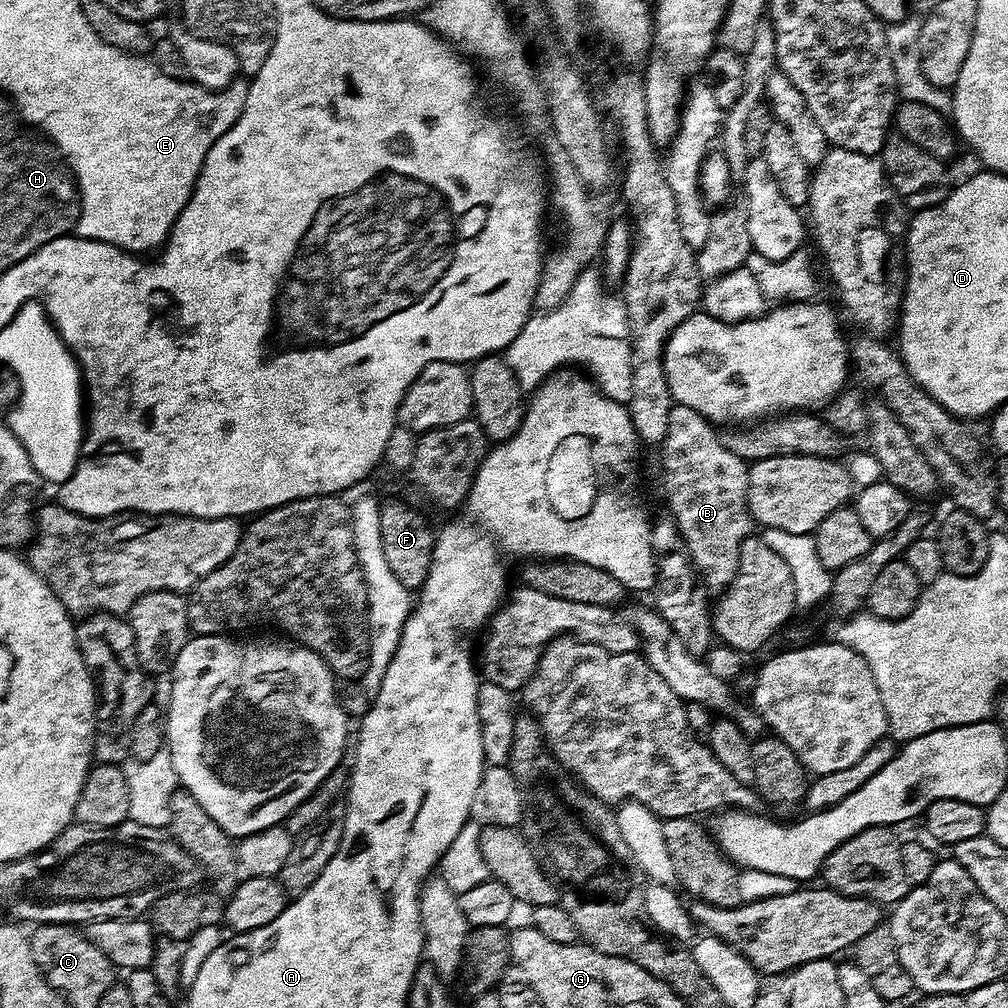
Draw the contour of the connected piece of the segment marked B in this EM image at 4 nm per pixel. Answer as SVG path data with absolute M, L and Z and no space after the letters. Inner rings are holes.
M673 403L670 410L670 422L666 426L666 438L658 446L658 452L660 452L660 480L664 483L665 490L668 491L668 508L672 511L669 512L670 518L676 523L678 530L682 534L684 545L688 547L688 556L694 562L696 571L699 572L700 579L704 582L704 587L716 594L723 593L724 589L730 587L734 582L734 578L740 575L740 550L742 542L747 536L753 535L754 532L754 521L748 509L749 465L742 458L738 458L738 454L734 454L730 450L726 450L726 446L722 446L717 429L713 427L706 417L698 414L698 410L690 410L690 406L682 406L678 403Z

